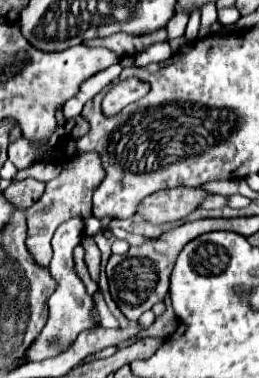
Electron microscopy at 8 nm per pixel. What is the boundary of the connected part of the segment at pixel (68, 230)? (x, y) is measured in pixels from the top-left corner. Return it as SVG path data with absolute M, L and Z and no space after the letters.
M69 218L69 222L63 222L57 230L55 236L51 240L53 244L53 260L51 260L51 274L57 280L57 290L53 292L53 296L49 298L49 318L47 324L43 326L43 330L37 334L37 338L33 340L33 344L29 346L29 350L25 352L23 360L25 362L41 362L45 358L53 358L63 354L65 350L69 350L69 346L75 342L77 334L81 330L93 328L93 320L91 320L91 306L93 306L93 298L85 292L83 282L77 278L75 270L73 270L73 248L81 242L83 238L83 218Z

